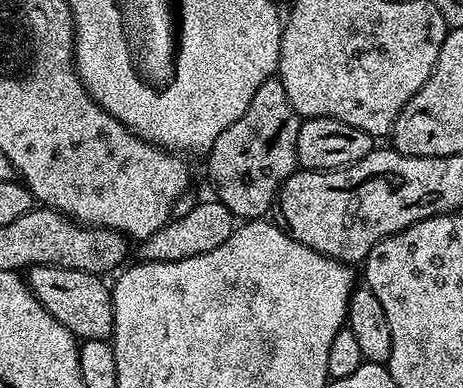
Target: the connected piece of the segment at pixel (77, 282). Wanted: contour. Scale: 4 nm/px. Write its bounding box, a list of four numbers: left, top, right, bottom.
[25,264,115,340]

